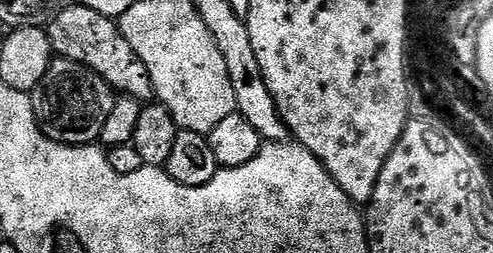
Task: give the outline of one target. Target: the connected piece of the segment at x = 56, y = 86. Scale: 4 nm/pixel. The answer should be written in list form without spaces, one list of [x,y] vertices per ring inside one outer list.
[[[60,57],[54,58],[43,81],[39,81],[39,85],[32,91],[31,98],[41,132],[51,141],[66,143],[69,147],[88,147],[96,144],[103,133],[103,125],[107,125],[107,117],[111,109],[115,109],[118,100],[113,88],[107,85],[103,77],[99,77],[99,73],[87,69],[82,63]]]

